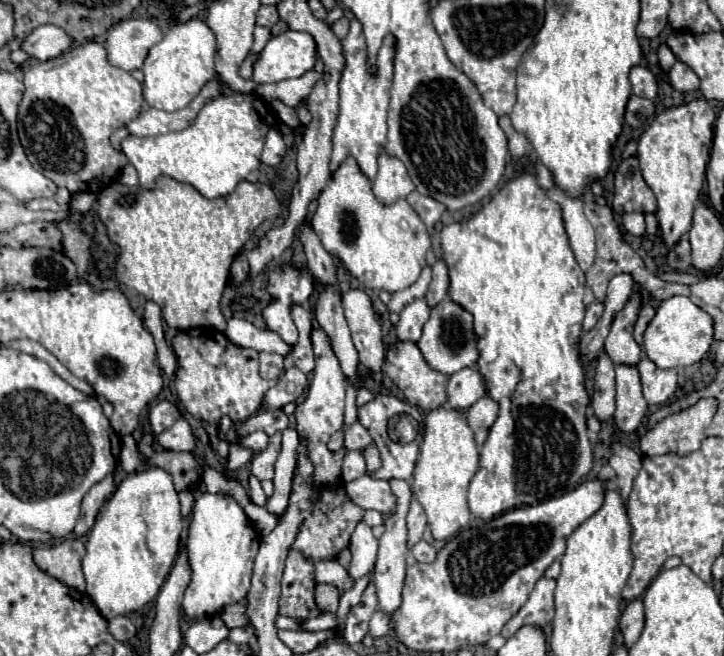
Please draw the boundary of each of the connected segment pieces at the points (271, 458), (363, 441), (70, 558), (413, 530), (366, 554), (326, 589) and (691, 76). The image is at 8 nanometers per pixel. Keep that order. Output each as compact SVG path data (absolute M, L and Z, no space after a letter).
M282 433L272 435L270 445L264 451L258 451L254 455L254 459L250 461L252 475L256 475L260 481L274 477L274 463L276 463L276 457L280 453L280 439L282 439Z
M354 423L348 431L346 431L346 441L344 441L344 447L348 451L362 451L364 447L372 445L372 437L368 435L368 431L360 425L360 423Z
M66 539L60 545L54 547L46 547L46 549L32 549L34 555L34 563L50 573L52 577L56 577L58 581L62 581L64 585L78 589L80 593L86 589L84 583L84 575L82 575L82 557L86 553L86 547L80 539Z
M412 497L410 503L410 511L408 511L408 547L412 547L414 543L418 543L422 539L426 527L426 515L422 505L418 503L416 497Z
M360 521L352 533L350 551L352 551L352 563L348 567L348 575L356 581L374 569L378 551L378 541L374 539L370 527L364 521Z
M318 585L316 587L316 605L320 607L320 611L336 611L338 609L338 599L340 599L340 591L334 585Z
M676 61L674 67L670 69L668 73L670 77L670 83L676 91L682 91L682 93L688 93L688 91L696 91L700 87L700 81L698 81L698 75L688 67L684 65L682 61Z

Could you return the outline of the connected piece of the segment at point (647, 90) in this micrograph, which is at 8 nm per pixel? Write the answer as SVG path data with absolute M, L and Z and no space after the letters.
M636 65L634 69L630 69L630 83L632 83L632 93L634 95L646 97L646 99L654 99L656 97L656 91L658 91L656 77L646 67Z

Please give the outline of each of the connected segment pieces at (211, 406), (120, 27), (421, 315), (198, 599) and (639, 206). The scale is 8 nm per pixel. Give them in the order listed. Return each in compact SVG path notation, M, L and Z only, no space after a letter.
M216 329L180 331L172 339L172 349L178 357L178 369L174 379L176 379L176 391L180 391L180 401L186 411L190 411L198 419L208 421L210 425L218 425L222 415L230 415L234 423L248 419L260 409L264 401L264 393L272 387L270 381L258 375L258 353L254 349L244 349L230 343L222 331L216 331Z
M122 19L108 31L108 61L124 71L140 69L152 45L162 41L162 31L148 19Z
M414 299L412 303L404 305L400 311L400 321L396 325L396 335L402 341L418 341L422 335L422 327L430 317L430 307L426 305L426 299Z
M204 493L196 499L186 539L192 581L184 593L182 609L188 617L204 619L216 615L224 605L246 597L254 557L258 553L258 541L258 531L252 527L246 511L234 497L222 493Z
M624 159L614 175L614 201L612 209L616 213L654 213L656 197L652 189L646 185L638 159Z

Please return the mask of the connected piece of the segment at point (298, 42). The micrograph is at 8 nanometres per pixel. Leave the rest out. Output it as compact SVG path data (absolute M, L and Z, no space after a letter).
M292 31L272 37L260 59L254 63L256 83L278 83L284 79L302 77L316 63L316 41L310 33Z

